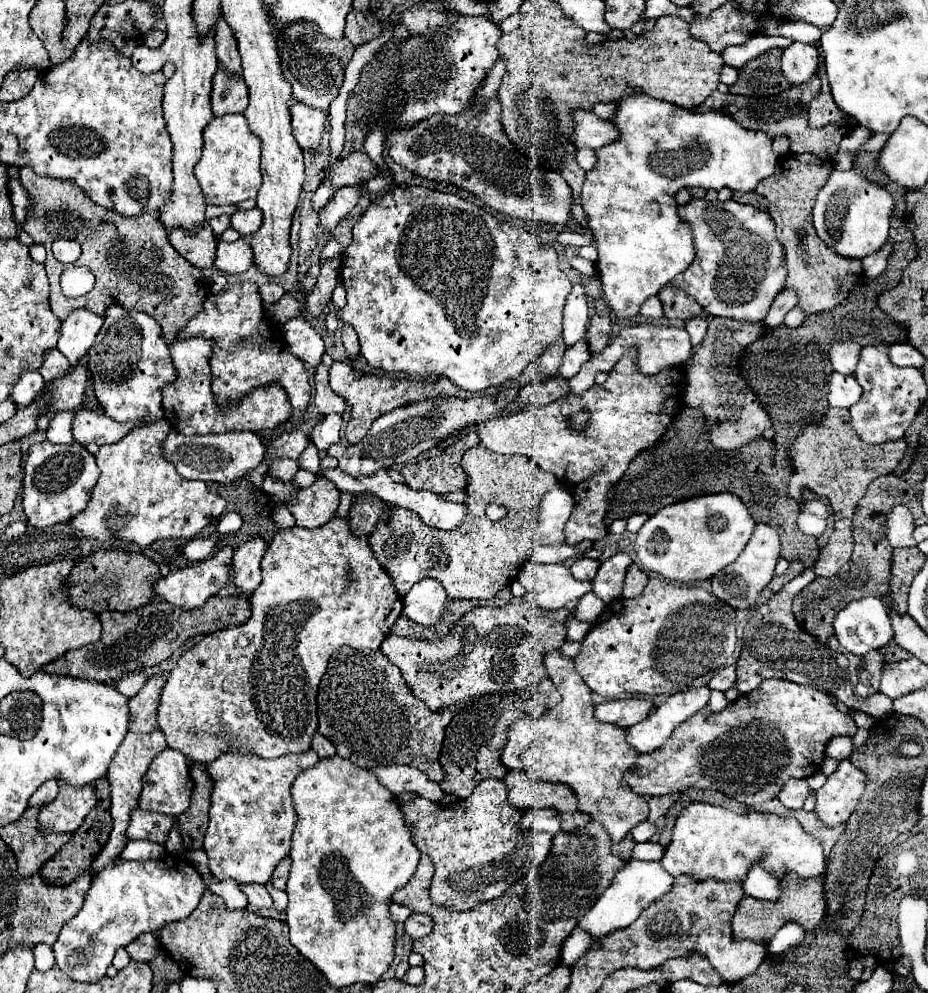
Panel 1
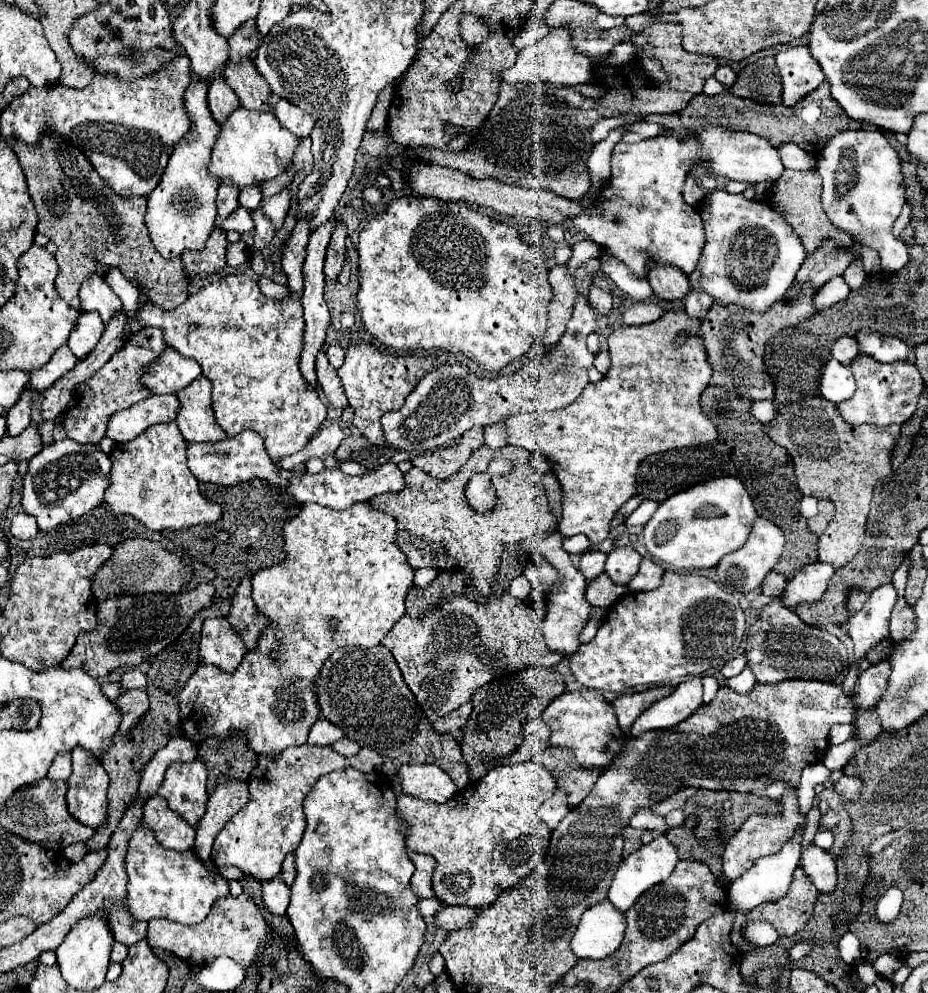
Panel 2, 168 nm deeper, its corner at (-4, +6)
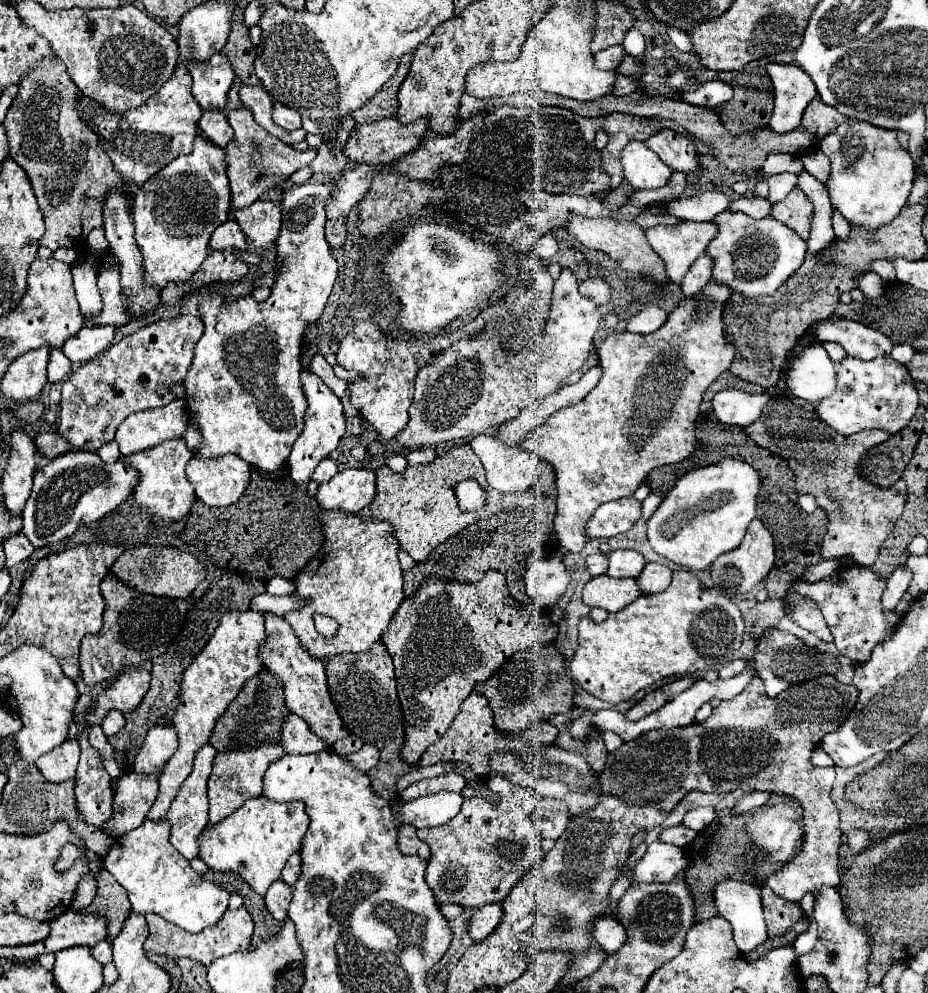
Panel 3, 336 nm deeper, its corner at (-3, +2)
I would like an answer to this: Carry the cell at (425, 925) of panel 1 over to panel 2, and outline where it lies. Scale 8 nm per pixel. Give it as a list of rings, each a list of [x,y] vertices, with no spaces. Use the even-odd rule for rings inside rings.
[[[447,905],[447,907],[443,907],[443,909],[435,915],[435,919],[437,919],[437,923],[439,923],[441,929],[457,931],[457,929],[461,929],[461,927],[473,925],[473,919],[477,917],[479,911],[481,911],[481,909],[473,909],[473,907],[469,909],[469,907],[461,907],[461,905],[455,905],[455,907]]]

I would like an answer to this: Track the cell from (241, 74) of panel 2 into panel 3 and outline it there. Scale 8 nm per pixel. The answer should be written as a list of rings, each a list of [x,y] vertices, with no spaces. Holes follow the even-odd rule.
[[[240,107],[236,111],[228,111],[226,113],[232,129],[234,129],[234,139],[226,145],[226,155],[228,155],[228,179],[230,179],[230,191],[232,191],[232,199],[230,199],[230,209],[238,211],[248,207],[252,201],[260,199],[266,191],[276,189],[288,175],[292,175],[296,169],[306,167],[316,151],[306,149],[306,151],[294,151],[290,145],[282,143],[280,139],[272,137],[270,133],[266,133],[256,121],[250,109]],[[252,143],[260,143],[260,147],[264,147],[264,151],[260,151],[260,155],[256,157],[256,151],[252,151]]]

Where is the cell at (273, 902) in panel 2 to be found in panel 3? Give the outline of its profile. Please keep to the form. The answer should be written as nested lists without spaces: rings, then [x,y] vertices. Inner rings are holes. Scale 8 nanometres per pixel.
[[[280,879],[274,881],[274,883],[268,887],[266,895],[264,895],[264,901],[266,901],[268,911],[270,911],[272,917],[278,919],[278,921],[284,921],[284,919],[286,919],[290,899],[292,899],[290,887],[288,887],[284,881],[280,881]]]

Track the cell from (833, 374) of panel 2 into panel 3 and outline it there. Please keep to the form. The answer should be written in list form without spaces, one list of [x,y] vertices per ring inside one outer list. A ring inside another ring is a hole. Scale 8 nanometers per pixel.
[[[812,345],[792,361],[786,373],[786,385],[792,395],[818,403],[836,391],[836,365],[822,345]]]

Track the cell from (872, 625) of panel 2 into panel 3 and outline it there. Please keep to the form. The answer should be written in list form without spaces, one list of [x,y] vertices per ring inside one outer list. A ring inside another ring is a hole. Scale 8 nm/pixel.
[[[898,567],[890,577],[888,577],[888,587],[880,599],[882,611],[894,611],[898,601],[908,589],[908,583],[912,579],[912,571],[908,567]]]

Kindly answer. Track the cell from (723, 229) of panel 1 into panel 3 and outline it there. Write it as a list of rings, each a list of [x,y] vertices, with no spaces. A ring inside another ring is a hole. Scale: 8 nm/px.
[[[726,209],[712,223],[716,223],[716,237],[706,247],[706,255],[714,259],[712,281],[730,287],[734,293],[744,297],[772,295],[804,263],[806,241],[772,217],[756,221],[746,213]]]

